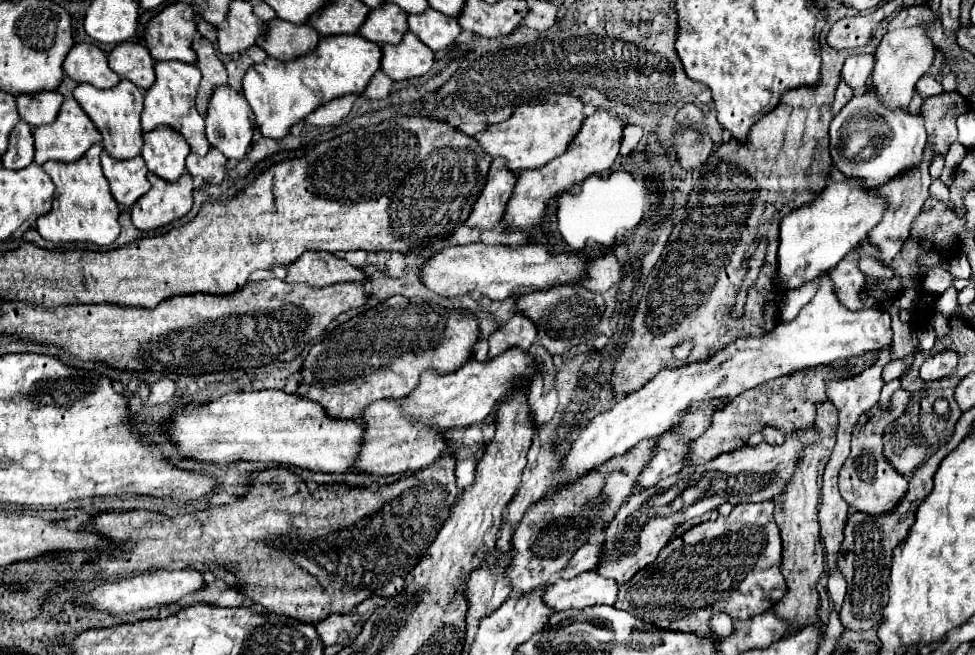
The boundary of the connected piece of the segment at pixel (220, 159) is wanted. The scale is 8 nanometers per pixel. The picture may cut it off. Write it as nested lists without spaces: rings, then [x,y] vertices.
[[[210,148],[210,152],[204,158],[198,158],[196,154],[188,154],[186,170],[192,176],[200,176],[206,184],[220,184],[226,172],[226,158],[214,148]]]

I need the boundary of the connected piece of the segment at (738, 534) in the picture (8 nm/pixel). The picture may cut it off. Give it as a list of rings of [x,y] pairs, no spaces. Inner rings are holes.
[[[772,500],[740,504],[734,506],[728,516],[718,516],[714,522],[708,520],[696,524],[662,548],[662,552],[666,552],[662,582],[658,580],[660,568],[656,564],[640,570],[620,588],[622,592],[616,600],[616,608],[664,630],[692,630],[698,634],[712,634],[708,620],[718,610],[730,614],[732,618],[752,618],[772,608],[788,590],[780,572],[782,538],[778,530]],[[738,550],[740,558],[744,556],[742,568],[746,568],[746,572],[742,574],[736,572]]]

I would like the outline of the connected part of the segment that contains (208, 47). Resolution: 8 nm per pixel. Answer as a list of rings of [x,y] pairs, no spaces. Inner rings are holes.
[[[198,38],[194,42],[194,50],[198,54],[198,64],[196,66],[202,72],[202,82],[200,82],[200,90],[198,90],[198,98],[196,98],[196,108],[202,116],[206,116],[212,92],[218,86],[228,86],[228,74],[226,74],[224,64],[216,56],[216,50],[214,50],[212,42],[208,42],[206,38]]]

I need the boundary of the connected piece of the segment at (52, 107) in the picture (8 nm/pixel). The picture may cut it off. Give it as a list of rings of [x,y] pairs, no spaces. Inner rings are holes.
[[[34,92],[34,94],[20,94],[16,96],[18,112],[24,122],[28,122],[32,128],[50,124],[56,120],[60,112],[60,104],[64,102],[64,96],[60,92]]]

